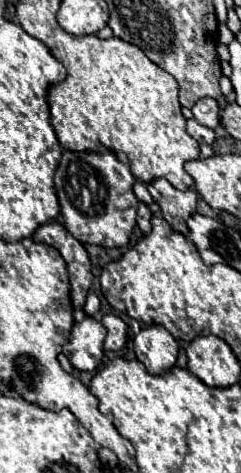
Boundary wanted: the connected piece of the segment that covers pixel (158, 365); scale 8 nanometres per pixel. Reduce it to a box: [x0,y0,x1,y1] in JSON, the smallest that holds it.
[133,326,179,374]

